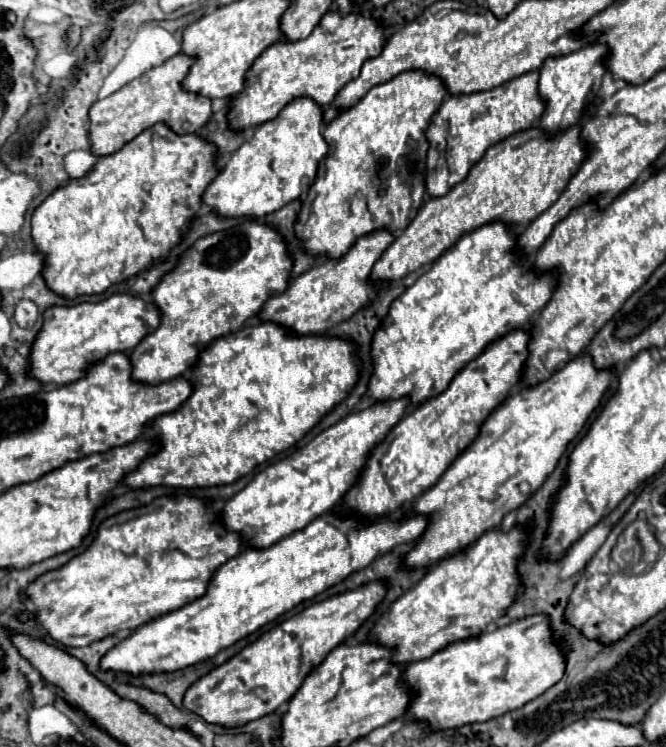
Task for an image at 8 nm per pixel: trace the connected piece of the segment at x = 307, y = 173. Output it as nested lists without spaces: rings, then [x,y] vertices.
[[[295,99],[291,101],[275,119],[259,125],[249,141],[245,141],[227,161],[227,165],[217,173],[217,177],[211,181],[211,185],[205,189],[201,201],[213,209],[219,217],[265,217],[283,205],[295,201],[301,197],[307,187],[313,183],[317,165],[327,153],[327,143],[321,135],[321,107],[307,99]]]

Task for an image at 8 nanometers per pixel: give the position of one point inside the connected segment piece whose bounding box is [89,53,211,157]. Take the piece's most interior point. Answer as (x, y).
(157, 97)

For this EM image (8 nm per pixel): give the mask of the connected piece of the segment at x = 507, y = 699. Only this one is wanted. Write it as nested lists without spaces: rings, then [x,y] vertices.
[[[545,615],[525,617],[505,627],[497,627],[489,633],[481,633],[465,641],[455,641],[427,659],[405,665],[403,683],[407,683],[411,691],[415,691],[415,699],[411,699],[411,707],[407,711],[413,715],[415,721],[427,723],[431,731],[463,727],[469,723],[483,723],[487,719],[505,715],[507,711],[519,709],[531,699],[539,697],[563,677],[563,671],[565,657],[559,651],[559,647],[551,641],[549,617]]]

